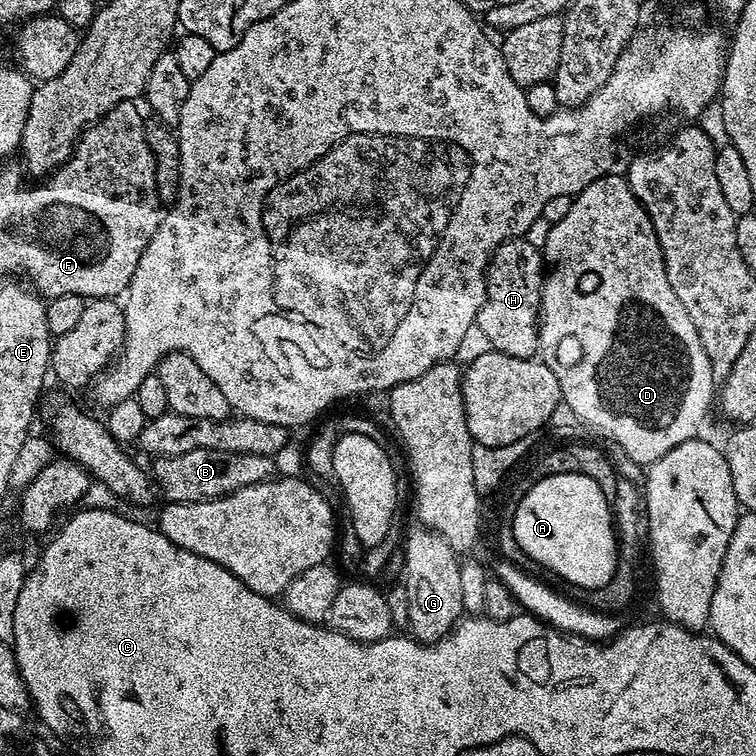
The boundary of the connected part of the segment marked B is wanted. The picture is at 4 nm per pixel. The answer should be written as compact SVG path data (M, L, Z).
M190 450L190 454L155 457L154 484L159 495L170 504L185 504L199 500L217 500L240 488L252 486L277 475L277 461L262 454L238 454L222 450Z

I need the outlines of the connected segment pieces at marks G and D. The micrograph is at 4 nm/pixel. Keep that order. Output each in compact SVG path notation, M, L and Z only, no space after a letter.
M416 526L416 529L407 533L403 541L402 569L404 577L402 583L406 590L406 598L410 602L410 618L407 623L412 627L411 635L422 644L435 644L441 640L447 632L451 632L460 623L465 615L462 606L462 574L460 573L461 561L458 559L456 549L451 548L438 533L431 532L423 526Z
M609 174L598 178L594 182L590 182L590 186L586 186L580 192L572 197L572 205L570 210L566 210L566 218L562 218L556 224L553 224L550 234L546 238L546 246L542 250L546 271L544 274L544 289L540 295L540 318L538 321L538 352L545 364L550 370L554 370L554 378L558 378L560 383L560 394L562 403L570 406L571 410L585 424L592 428L597 428L600 432L605 432L630 459L636 464L647 466L653 464L658 458L662 458L662 454L666 454L670 450L674 450L674 446L678 446L687 440L697 439L701 435L700 427L704 424L704 419L708 416L708 407L713 407L714 397L718 392L718 382L712 377L712 367L710 366L710 358L706 358L706 350L702 350L702 338L698 338L698 330L694 330L694 322L690 322L690 314L686 314L686 309L682 306L682 301L678 298L678 294L674 294L674 290L670 286L670 278L666 278L666 262L662 254L662 246L658 242L658 234L654 234L654 226L650 222L650 214L646 214L646 210L642 206L642 202L638 202L638 198L634 198L634 190L630 190L627 179L623 175Z

